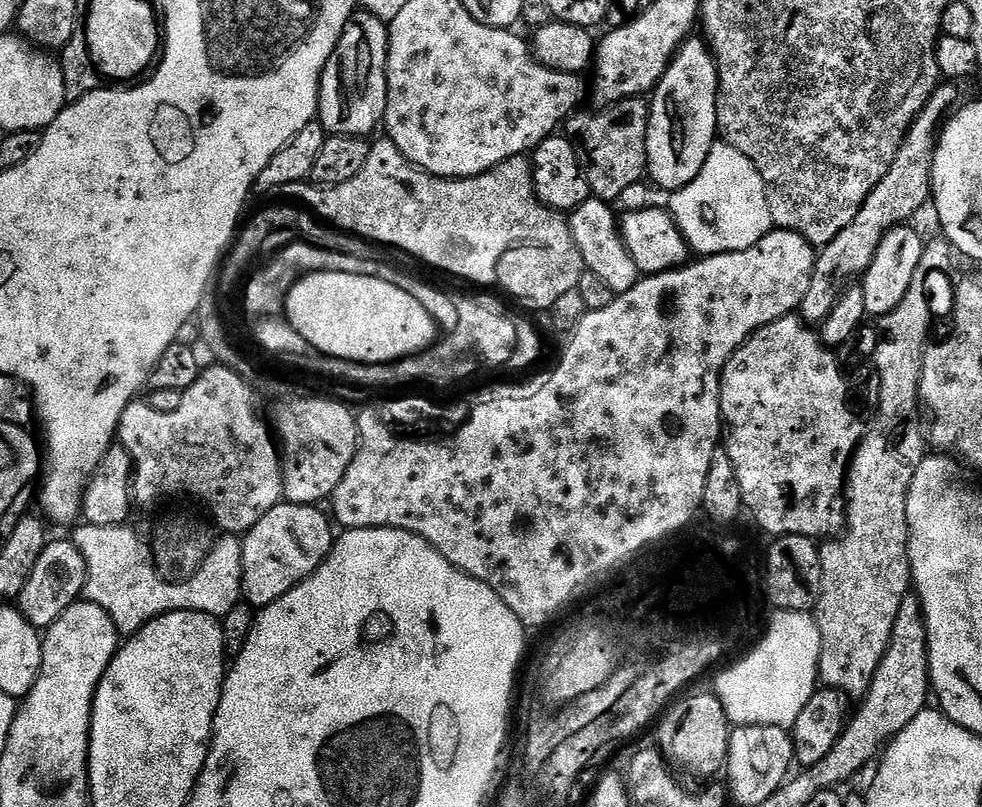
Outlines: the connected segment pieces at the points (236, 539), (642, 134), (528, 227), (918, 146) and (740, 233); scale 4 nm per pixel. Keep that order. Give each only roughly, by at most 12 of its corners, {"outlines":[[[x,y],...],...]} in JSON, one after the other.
{"outlines":[[[84,522],[84,596],[121,637],[167,612],[241,603],[242,540],[221,535],[189,580],[159,576],[132,526]],[[647,99],[564,121],[592,196],[619,201],[648,170]],[[387,138],[282,190],[344,232],[551,310],[586,270],[515,156],[447,180]],[[941,83],[854,222],[817,251],[798,315],[819,326],[884,233],[932,199],[938,133],[960,92]],[[712,145],[671,193],[701,257],[741,252],[773,231],[754,162]]]}

